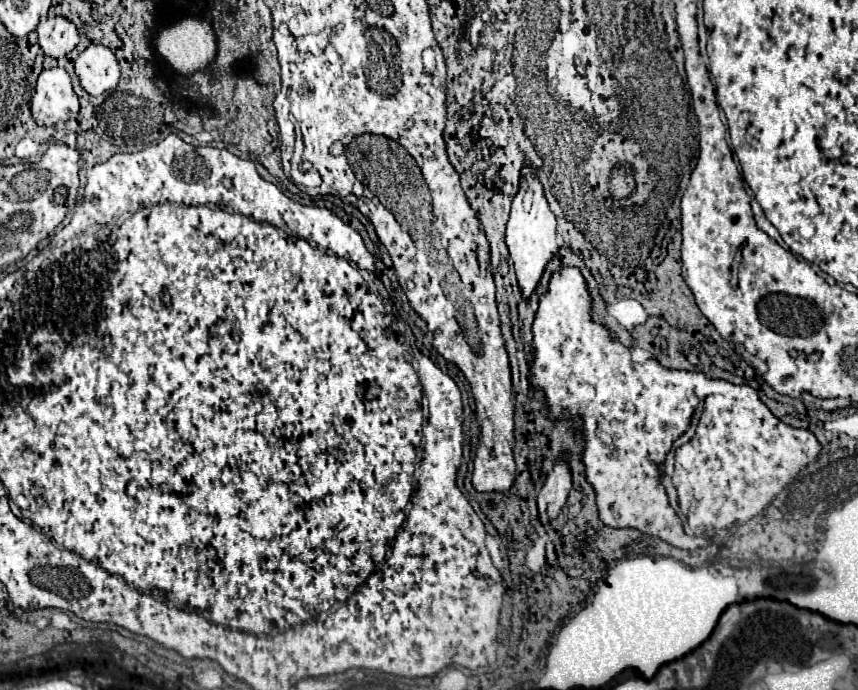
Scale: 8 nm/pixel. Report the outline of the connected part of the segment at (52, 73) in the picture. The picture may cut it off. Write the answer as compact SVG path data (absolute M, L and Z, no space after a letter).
M46 68L38 76L36 82L36 92L32 98L32 116L40 126L50 126L56 124L58 120L70 120L78 116L78 96L72 88L72 80L64 68Z

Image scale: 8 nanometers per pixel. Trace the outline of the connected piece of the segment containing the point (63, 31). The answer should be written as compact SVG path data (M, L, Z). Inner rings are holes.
M52 16L52 18L42 20L38 24L36 32L38 32L38 42L40 42L44 54L52 56L52 58L66 56L80 42L76 24L64 16Z

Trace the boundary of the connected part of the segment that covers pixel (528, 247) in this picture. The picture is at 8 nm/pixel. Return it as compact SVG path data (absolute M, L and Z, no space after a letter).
M532 168L522 170L522 182L520 190L514 196L512 210L510 210L510 220L506 224L506 244L510 250L510 258L514 260L516 268L516 278L518 286L522 292L524 300L530 300L534 290L538 288L542 274L546 270L546 264L556 256L558 252L558 242L556 242L556 218L544 198L542 184L534 178Z

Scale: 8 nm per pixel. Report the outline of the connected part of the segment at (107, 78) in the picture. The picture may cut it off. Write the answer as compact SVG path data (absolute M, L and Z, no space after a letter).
M92 44L82 50L74 62L82 88L90 96L100 96L116 88L120 80L120 62L104 44Z

